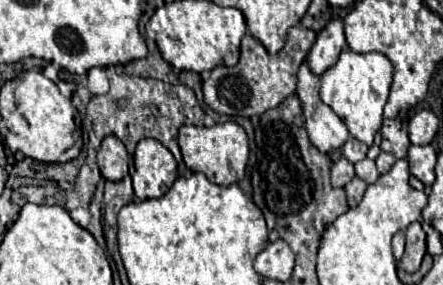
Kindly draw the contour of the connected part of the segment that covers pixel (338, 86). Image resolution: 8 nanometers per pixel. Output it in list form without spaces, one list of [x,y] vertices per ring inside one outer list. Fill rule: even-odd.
[[[343,50],[337,64],[331,66],[321,76],[321,100],[331,106],[331,110],[345,122],[351,136],[371,146],[375,132],[383,122],[383,106],[389,96],[389,86],[393,78],[393,68],[387,56],[379,52],[357,54],[351,50]]]

